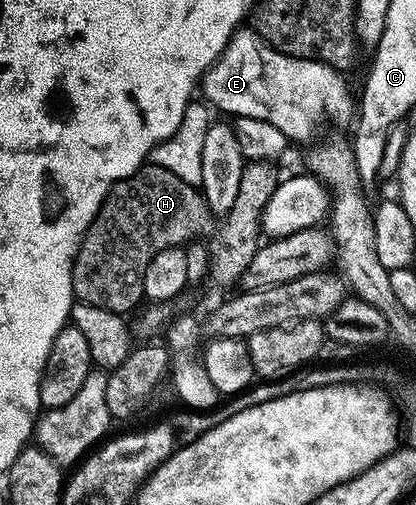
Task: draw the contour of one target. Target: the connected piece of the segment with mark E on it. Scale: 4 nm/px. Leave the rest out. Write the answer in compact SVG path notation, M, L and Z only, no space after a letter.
M242 27L224 47L214 66L206 72L200 82L200 89L201 92L206 92L205 100L215 110L218 108L222 113L231 113L231 118L234 119L239 117L264 119L264 123L280 127L287 142L294 143L294 141L312 140L321 131L326 117L338 117L341 113L348 112L350 108L351 110L355 108L355 98L354 101L350 98L350 89L342 77L345 76L331 65L327 65L325 61L289 57L288 54L266 44L266 40L253 28Z

